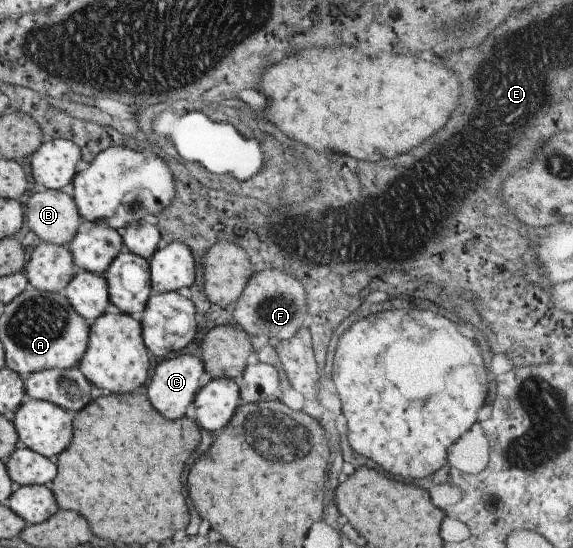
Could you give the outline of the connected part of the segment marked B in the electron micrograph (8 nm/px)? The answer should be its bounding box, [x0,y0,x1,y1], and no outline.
[23,190,84,245]

